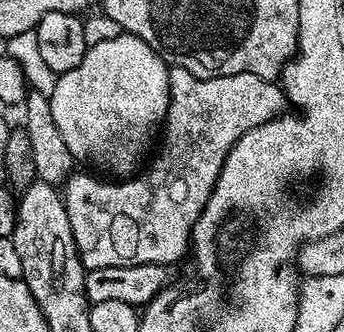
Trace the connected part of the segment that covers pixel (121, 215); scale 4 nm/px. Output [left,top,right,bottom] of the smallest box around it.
[63,66,286,271]

